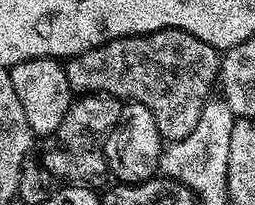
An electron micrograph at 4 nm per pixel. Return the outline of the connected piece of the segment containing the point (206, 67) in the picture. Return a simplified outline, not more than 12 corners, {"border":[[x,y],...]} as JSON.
{"border":[[180,29],[64,63],[71,92],[152,109],[188,137],[220,79],[217,47]]}

